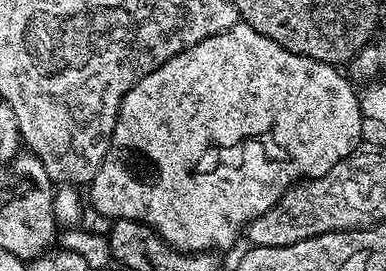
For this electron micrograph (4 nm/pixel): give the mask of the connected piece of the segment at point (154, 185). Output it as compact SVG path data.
M239 22L232 29L224 33L216 33L216 37L208 37L164 61L160 69L148 73L140 82L128 92L122 99L118 110L116 129L110 138L108 153L96 173L96 177L88 184L88 203L95 207L107 220L131 219L148 225L164 241L168 241L176 249L181 251L204 251L207 249L219 249L218 247L230 247L245 232L248 226L256 217L268 213L276 201L290 187L299 181L319 179L332 165L344 161L359 143L363 142L362 126L364 120L362 110L358 108L359 92L354 91L355 84L345 74L341 75L337 66L329 63L321 63L310 59L307 55L297 55L288 49L284 49L276 41L256 33L248 24Z

